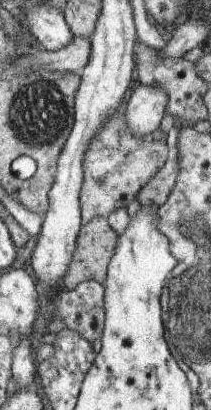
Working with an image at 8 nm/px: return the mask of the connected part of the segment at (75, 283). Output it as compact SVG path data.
M98 216L84 225L77 241L74 261L64 278L64 289L75 290L82 282L92 280L104 284L119 238L107 217Z

